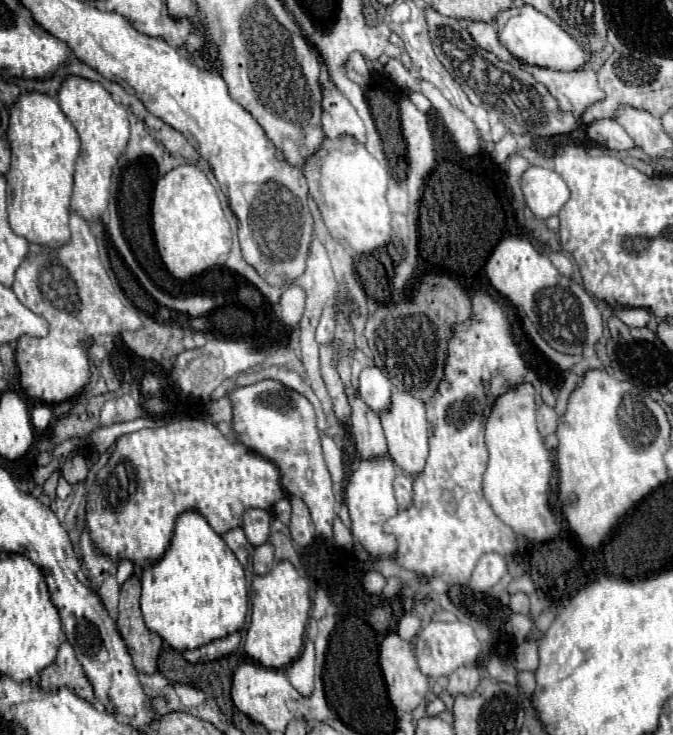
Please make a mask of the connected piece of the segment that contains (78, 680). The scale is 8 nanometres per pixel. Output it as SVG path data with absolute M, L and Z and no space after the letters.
M69 642L61 644L59 654L57 654L57 662L41 672L37 686L45 692L53 692L53 690L59 690L65 686L65 688L73 690L79 698L83 698L91 704L95 702L93 688L91 688L89 680L85 678L85 672L81 668L81 664L77 662Z

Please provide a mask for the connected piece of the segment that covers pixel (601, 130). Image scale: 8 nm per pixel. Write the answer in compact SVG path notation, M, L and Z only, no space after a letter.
M593 120L585 126L585 132L591 140L603 144L607 150L631 150L635 148L629 134L615 122L615 120Z

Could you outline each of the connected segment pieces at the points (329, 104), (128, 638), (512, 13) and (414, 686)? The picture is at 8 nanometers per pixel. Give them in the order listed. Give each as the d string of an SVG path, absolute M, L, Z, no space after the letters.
M333 86L323 88L323 130L329 140L351 136L365 144L365 128L351 102Z
M131 576L121 586L117 628L129 648L135 668L143 674L155 674L157 658L163 650L163 640L147 630L139 610L139 596L141 596L141 582L137 576Z
M525 4L519 8L513 6L507 10L501 10L495 16L495 24L497 24L497 36L499 36L501 44L521 64L569 72L569 70L575 70L581 64L585 64L585 60L589 60L589 54L559 24L553 24L553 20L549 20L545 14L537 12L533 6Z
M395 632L387 634L379 648L379 664L387 682L391 704L397 710L413 712L429 692L429 678L421 674L413 646Z

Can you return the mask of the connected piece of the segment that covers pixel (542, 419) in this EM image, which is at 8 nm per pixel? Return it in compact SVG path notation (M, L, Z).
M541 406L537 410L537 424L539 424L539 434L545 438L557 430L557 414L549 406Z

